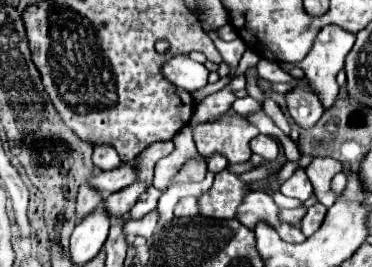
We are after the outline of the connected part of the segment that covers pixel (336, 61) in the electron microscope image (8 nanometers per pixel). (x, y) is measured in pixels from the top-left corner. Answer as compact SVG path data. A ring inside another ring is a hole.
M326 25L326 27L322 27L322 31L318 33L318 37L316 37L316 41L314 41L314 47L312 47L312 51L304 57L304 61L300 61L296 64L282 63L280 66L285 72L288 72L295 65L302 67L304 73L306 73L308 85L314 89L314 93L320 97L320 101L324 101L324 111L326 111L326 109L330 109L330 107L334 105L334 101L336 101L336 97L338 97L338 89L340 89L340 87L338 87L338 81L336 81L336 75L338 75L338 71L344 67L344 59L346 59L346 55L350 53L352 45L354 45L354 35L352 35L352 33L344 31L344 29L338 27L338 25Z

